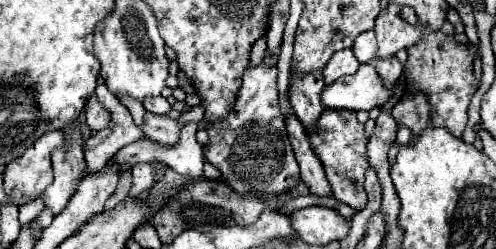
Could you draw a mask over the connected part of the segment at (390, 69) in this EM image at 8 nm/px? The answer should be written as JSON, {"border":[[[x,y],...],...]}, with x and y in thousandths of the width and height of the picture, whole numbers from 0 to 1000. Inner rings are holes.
{"border":[[[782,229],[782,237],[766,245],[766,261],[758,261],[758,285],[762,285],[766,317],[774,325],[774,349],[782,365],[790,365],[798,349],[798,333],[802,333],[806,301],[810,301],[810,261],[802,253],[798,229]]]}

